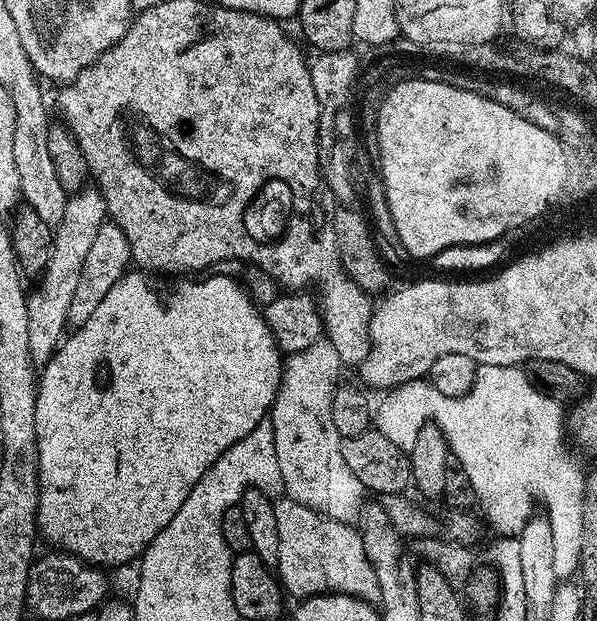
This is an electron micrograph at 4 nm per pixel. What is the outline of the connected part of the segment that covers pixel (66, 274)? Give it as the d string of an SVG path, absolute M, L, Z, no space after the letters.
M84 185L79 191L68 194L65 213L61 216L59 224L53 228L51 256L38 280L39 288L35 292L32 290L27 297L29 353L32 364L47 364L63 342L69 327L69 305L73 301L73 293L77 293L77 281L81 277L81 265L85 265L85 256L93 246L101 225L108 222L108 219L107 206L98 187Z

